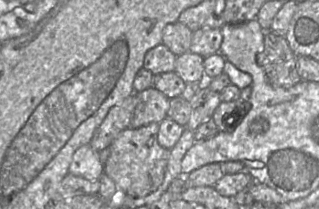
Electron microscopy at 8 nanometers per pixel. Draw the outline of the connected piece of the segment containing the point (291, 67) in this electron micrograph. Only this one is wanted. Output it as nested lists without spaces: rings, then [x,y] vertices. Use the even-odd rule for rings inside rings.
[[[270,29],[265,30],[264,49],[257,54],[256,60],[274,86],[288,88],[302,80],[298,74],[297,56],[286,38]]]

